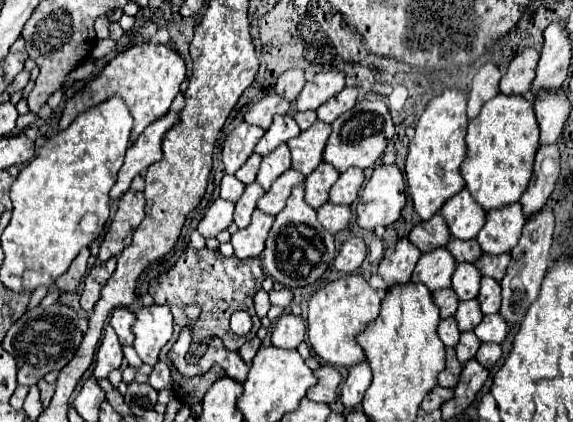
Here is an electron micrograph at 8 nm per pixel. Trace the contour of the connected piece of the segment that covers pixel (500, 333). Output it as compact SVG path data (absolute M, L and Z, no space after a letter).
M500 314L484 316L482 322L474 328L474 334L478 336L480 342L496 342L496 344L502 344L502 340L506 338L506 332L508 332L508 326L506 326L506 322L502 320Z

